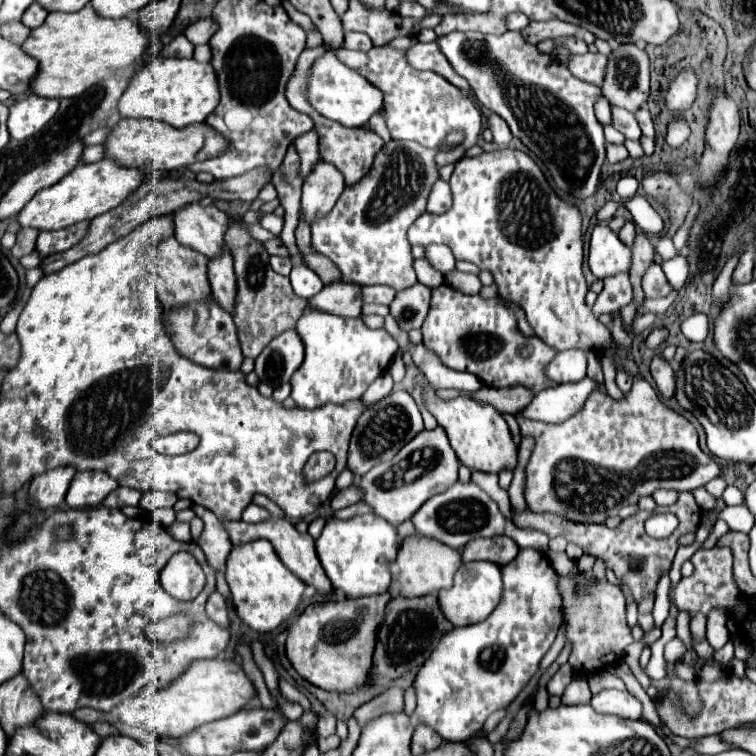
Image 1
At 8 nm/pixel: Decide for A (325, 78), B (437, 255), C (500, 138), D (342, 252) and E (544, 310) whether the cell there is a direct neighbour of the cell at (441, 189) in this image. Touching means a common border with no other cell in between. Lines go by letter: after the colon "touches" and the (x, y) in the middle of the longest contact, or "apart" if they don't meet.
A: apart
B: apart
C: apart
D: touches (429, 193)
E: touches (451, 202)

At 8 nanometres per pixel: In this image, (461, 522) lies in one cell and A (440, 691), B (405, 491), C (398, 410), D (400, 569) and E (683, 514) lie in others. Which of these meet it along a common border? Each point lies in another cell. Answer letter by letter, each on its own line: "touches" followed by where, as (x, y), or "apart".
A: touches (535, 548)
B: touches (431, 497)
C: apart
D: touches (438, 541)
E: touches (531, 527)

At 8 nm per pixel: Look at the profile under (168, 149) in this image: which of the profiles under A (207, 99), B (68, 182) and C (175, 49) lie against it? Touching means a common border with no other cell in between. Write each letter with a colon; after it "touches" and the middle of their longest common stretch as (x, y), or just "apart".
A: touches (163, 121)
B: touches (126, 166)
C: apart

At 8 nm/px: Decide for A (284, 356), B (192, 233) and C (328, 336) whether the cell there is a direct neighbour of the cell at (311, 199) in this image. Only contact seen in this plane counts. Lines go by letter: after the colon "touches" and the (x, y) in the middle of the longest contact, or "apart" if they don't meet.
A: apart
B: apart
C: apart

